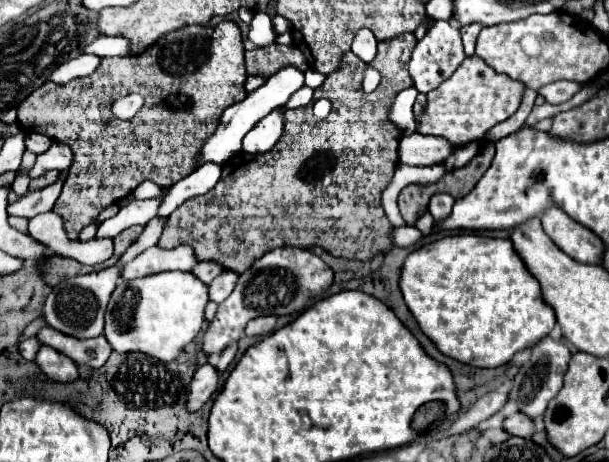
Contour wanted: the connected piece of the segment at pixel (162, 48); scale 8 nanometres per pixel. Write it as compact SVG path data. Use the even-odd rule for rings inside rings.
M221 21L217 27L187 25L163 35L141 55L105 57L87 77L77 77L65 85L45 83L19 105L17 121L25 133L47 135L53 141L69 145L73 151L73 163L69 167L67 181L53 207L53 211L61 215L71 241L77 239L79 229L97 219L101 209L129 197L143 181L149 179L159 187L169 187L191 173L199 145L203 145L203 141L215 133L215 125L219 125L223 111L233 103L243 101L247 95L243 89L247 79L243 53L245 49L241 31L233 21ZM131 91L137 91L145 97L145 107L135 115L133 121L117 121L109 115L109 105Z

